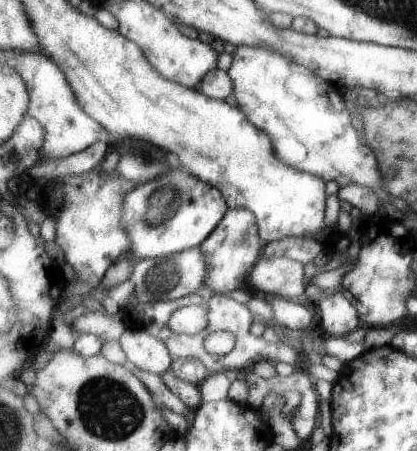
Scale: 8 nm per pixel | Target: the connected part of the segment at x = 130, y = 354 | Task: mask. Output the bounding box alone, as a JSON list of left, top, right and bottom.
[119,330,173,376]

